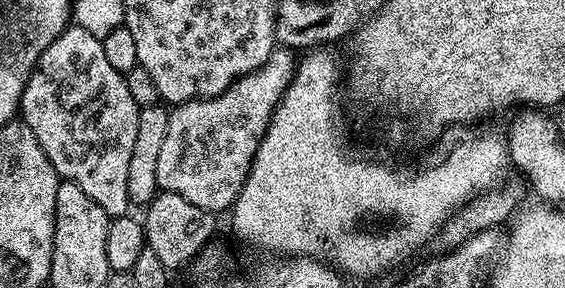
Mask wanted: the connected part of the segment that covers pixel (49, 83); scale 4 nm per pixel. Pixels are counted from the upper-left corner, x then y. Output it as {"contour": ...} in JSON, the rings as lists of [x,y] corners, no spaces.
{"contour":[[[69,24],[58,36],[58,40],[51,42],[41,52],[39,60],[36,61],[36,66],[32,69],[32,74],[28,77],[26,88],[22,92],[19,117],[30,128],[30,132],[34,132],[34,136],[38,136],[38,144],[42,144],[42,152],[46,152],[50,164],[54,164],[54,168],[61,179],[65,182],[78,184],[78,188],[82,188],[82,192],[86,192],[86,196],[90,196],[90,200],[94,200],[94,204],[98,204],[98,208],[102,208],[102,212],[106,212],[109,219],[114,219],[125,217],[132,206],[130,192],[126,192],[126,179],[128,179],[130,169],[130,156],[134,152],[134,139],[138,137],[140,108],[138,104],[134,104],[134,96],[130,96],[130,88],[126,88],[125,75],[119,74],[109,63],[103,41],[98,36],[86,32],[86,28]]]}

